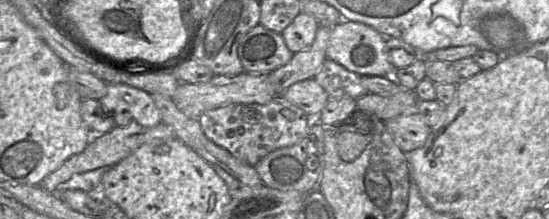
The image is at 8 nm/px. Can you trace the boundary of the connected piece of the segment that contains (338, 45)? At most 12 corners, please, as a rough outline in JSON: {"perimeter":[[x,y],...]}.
{"perimeter":[[356,21],[332,29],[327,58],[361,76],[393,77],[386,38]]}

